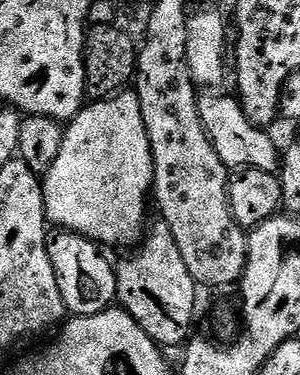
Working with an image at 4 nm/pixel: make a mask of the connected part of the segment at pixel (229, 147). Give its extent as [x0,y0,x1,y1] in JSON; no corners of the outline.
[199,93,281,172]

